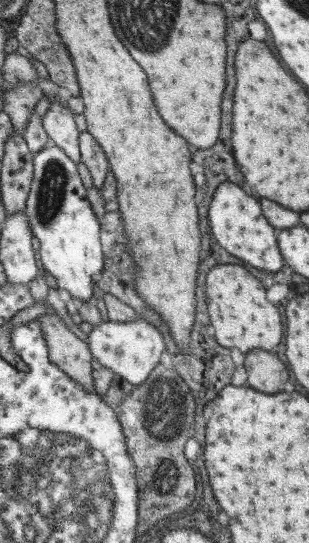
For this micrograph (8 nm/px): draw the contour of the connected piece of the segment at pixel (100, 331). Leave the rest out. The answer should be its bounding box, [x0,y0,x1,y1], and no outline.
[87,317,167,386]

